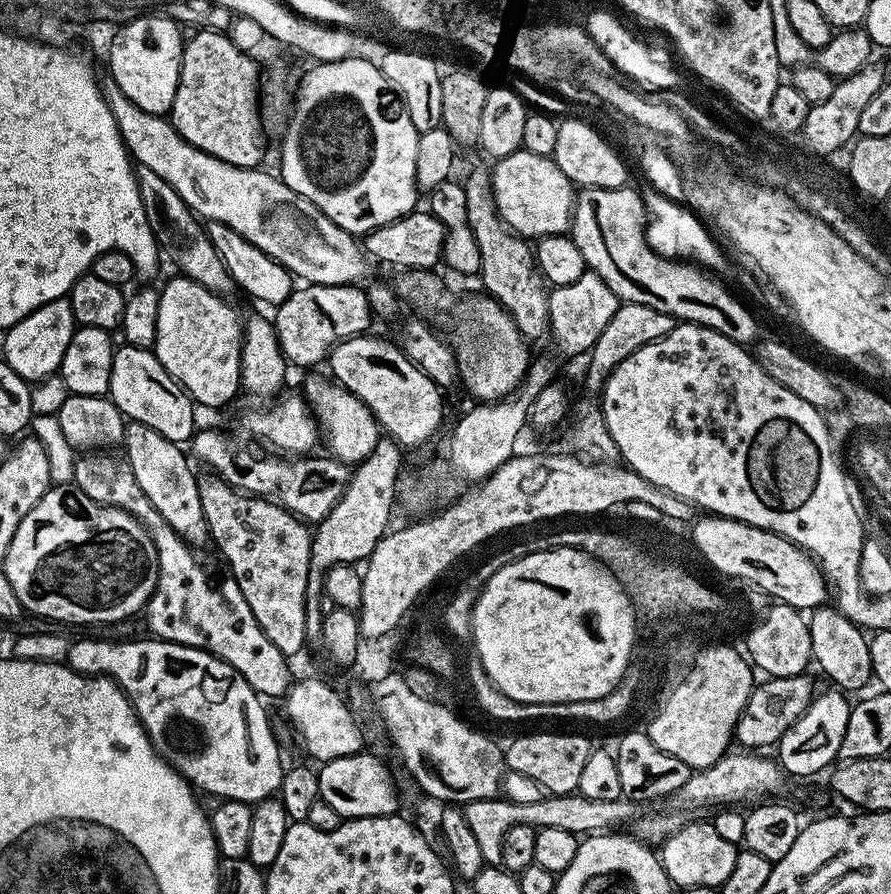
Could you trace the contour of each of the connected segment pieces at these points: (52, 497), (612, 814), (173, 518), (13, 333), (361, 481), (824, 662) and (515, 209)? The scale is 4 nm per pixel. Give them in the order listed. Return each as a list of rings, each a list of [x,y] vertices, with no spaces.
[[[59,484],[49,488],[38,506],[18,522],[2,566],[2,575],[14,586],[21,609],[32,616],[73,626],[119,624],[135,617],[154,594],[158,582],[158,554],[152,535],[129,512],[107,508],[94,498],[86,498],[75,486]]]
[[[579,794],[570,796],[545,795],[538,802],[514,802],[507,798],[495,800],[475,800],[465,805],[464,817],[467,818],[470,830],[481,847],[485,865],[496,866],[502,858],[502,842],[508,831],[519,824],[530,824],[537,829],[558,826],[558,830],[570,830],[577,834],[604,834],[616,830],[619,824],[631,825],[638,815],[638,804],[635,800],[611,800],[598,802],[595,798],[586,798]]]
[[[137,420],[125,423],[122,452],[128,461],[130,470],[134,470],[134,478],[138,478],[138,486],[142,486],[142,494],[150,498],[150,506],[166,518],[166,522],[183,540],[193,546],[208,544],[208,523],[202,510],[200,497],[200,481],[197,473],[192,473],[188,465],[189,457],[184,457],[185,449],[179,444],[170,442],[170,438],[162,438],[158,430],[150,430]]]
[[[66,298],[44,303],[38,310],[5,331],[3,361],[24,380],[40,382],[51,377],[54,369],[59,367],[75,329],[73,308]]]
[[[381,438],[368,457],[351,469],[342,498],[338,498],[328,517],[315,525],[306,582],[306,634],[309,641],[319,641],[324,634],[326,608],[320,603],[326,600],[324,580],[330,569],[339,564],[356,566],[359,560],[360,563],[367,561],[379,540],[389,531],[392,507],[398,504],[397,483],[402,477],[400,452],[401,445],[395,440]]]
[[[835,606],[811,609],[807,622],[815,667],[820,667],[836,683],[833,685],[837,689],[853,694],[852,692],[866,687],[868,683],[870,685],[873,683],[872,645],[865,629],[850,622],[850,618],[842,615],[840,609]]]
[[[523,150],[501,156],[495,161],[496,169],[491,169],[492,193],[496,199],[496,209],[508,227],[518,236],[525,238],[543,238],[546,236],[562,236],[572,226],[572,205],[574,203],[574,185],[572,181],[558,170],[556,161],[551,156],[539,156]]]

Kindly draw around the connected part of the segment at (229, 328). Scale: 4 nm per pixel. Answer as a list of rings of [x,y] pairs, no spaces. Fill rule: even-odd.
[[[176,274],[165,288],[159,289],[158,334],[156,335],[155,354],[184,391],[197,405],[205,404],[208,408],[220,408],[235,398],[241,391],[240,384],[240,344],[243,342],[244,329],[242,316],[236,313],[232,304],[227,304],[225,297],[212,292],[206,285],[200,285],[188,276]]]

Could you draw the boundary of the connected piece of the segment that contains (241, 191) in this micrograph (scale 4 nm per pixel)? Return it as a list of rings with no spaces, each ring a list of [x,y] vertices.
[[[108,78],[102,84],[104,97],[114,114],[114,122],[118,126],[120,136],[124,139],[124,145],[128,147],[128,154],[136,164],[146,166],[147,169],[154,170],[160,178],[164,178],[183,198],[186,206],[205,221],[213,220],[222,222],[230,226],[242,238],[254,242],[258,250],[262,250],[270,258],[277,260],[282,266],[286,266],[293,277],[309,284],[356,284],[368,272],[370,260],[362,251],[362,244],[351,232],[342,230],[314,202],[302,198],[290,186],[286,186],[279,175],[268,172],[260,172],[259,167],[243,168],[234,166],[230,162],[222,162],[222,158],[214,158],[214,154],[206,154],[198,150],[182,134],[176,132],[171,119],[164,116],[152,116],[146,110],[134,106],[126,94]]]

